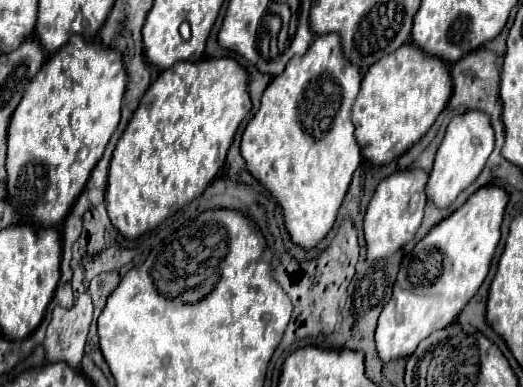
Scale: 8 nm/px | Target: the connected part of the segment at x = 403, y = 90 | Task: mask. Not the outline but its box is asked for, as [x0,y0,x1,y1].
[351,43,453,165]

